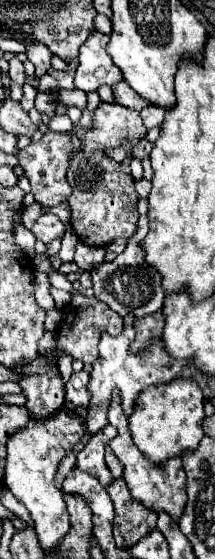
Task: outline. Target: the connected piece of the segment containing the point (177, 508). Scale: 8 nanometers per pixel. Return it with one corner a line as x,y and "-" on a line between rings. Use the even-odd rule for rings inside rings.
115,391
115,395
113,395
107,419
119,431
117,437
113,437
109,441
109,447
119,457
119,461
125,465
123,479
125,479
131,495
135,495
135,499
139,499
145,507
155,509
155,511
167,511
173,519
179,519
183,513
183,507
185,507
185,499
187,499
187,495
185,495
185,471
181,465
181,457
171,457
167,463
161,463
161,465
147,461
147,457
135,447
135,443
131,439
129,421
127,421
125,411
121,409
121,403
119,403
119,391

